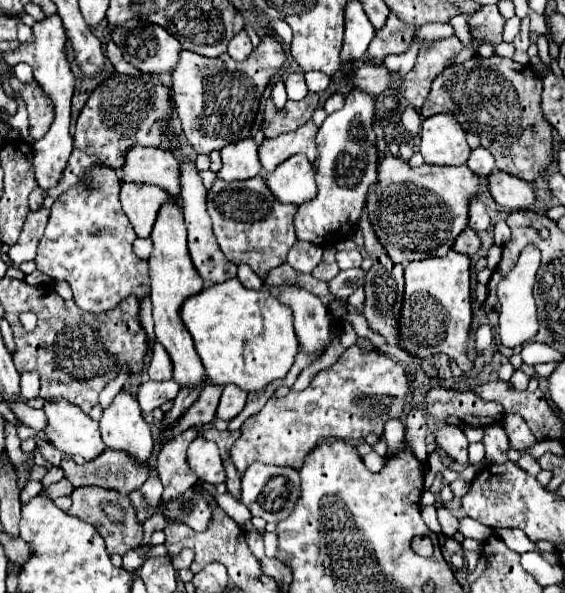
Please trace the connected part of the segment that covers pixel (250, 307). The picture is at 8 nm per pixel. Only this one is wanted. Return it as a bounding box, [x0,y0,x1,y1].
[180,278,298,392]

